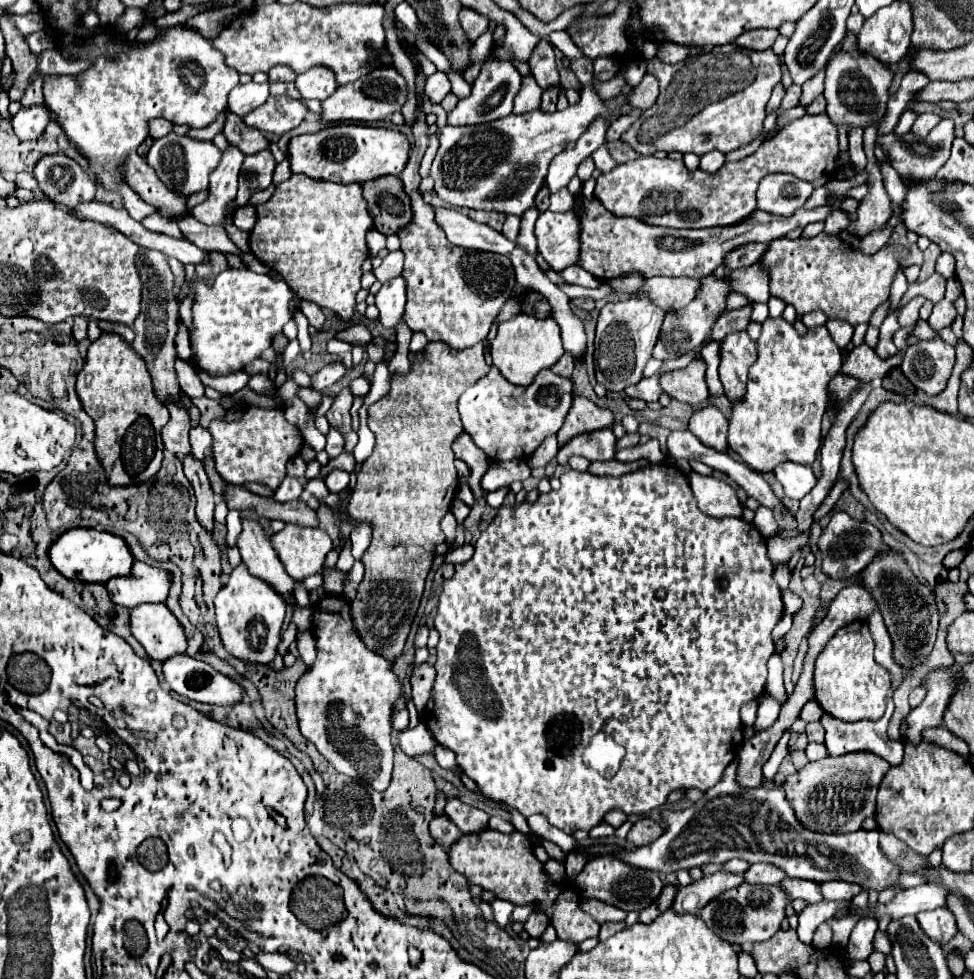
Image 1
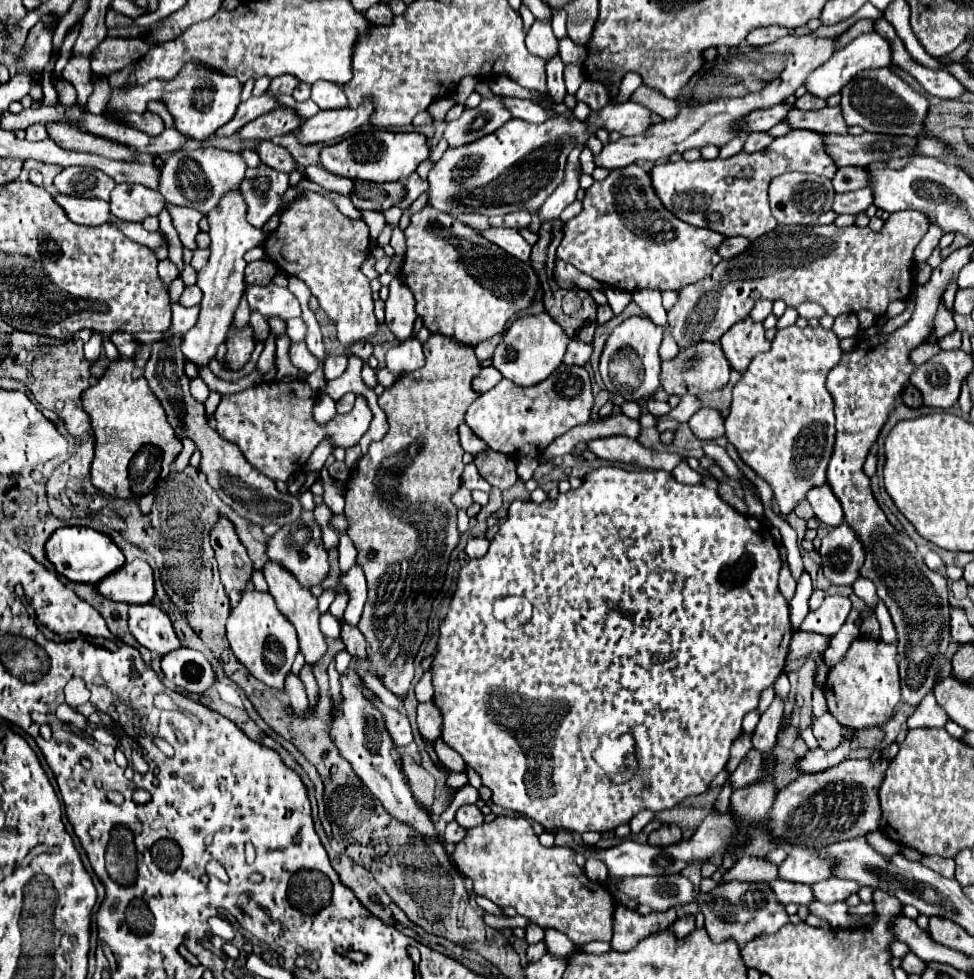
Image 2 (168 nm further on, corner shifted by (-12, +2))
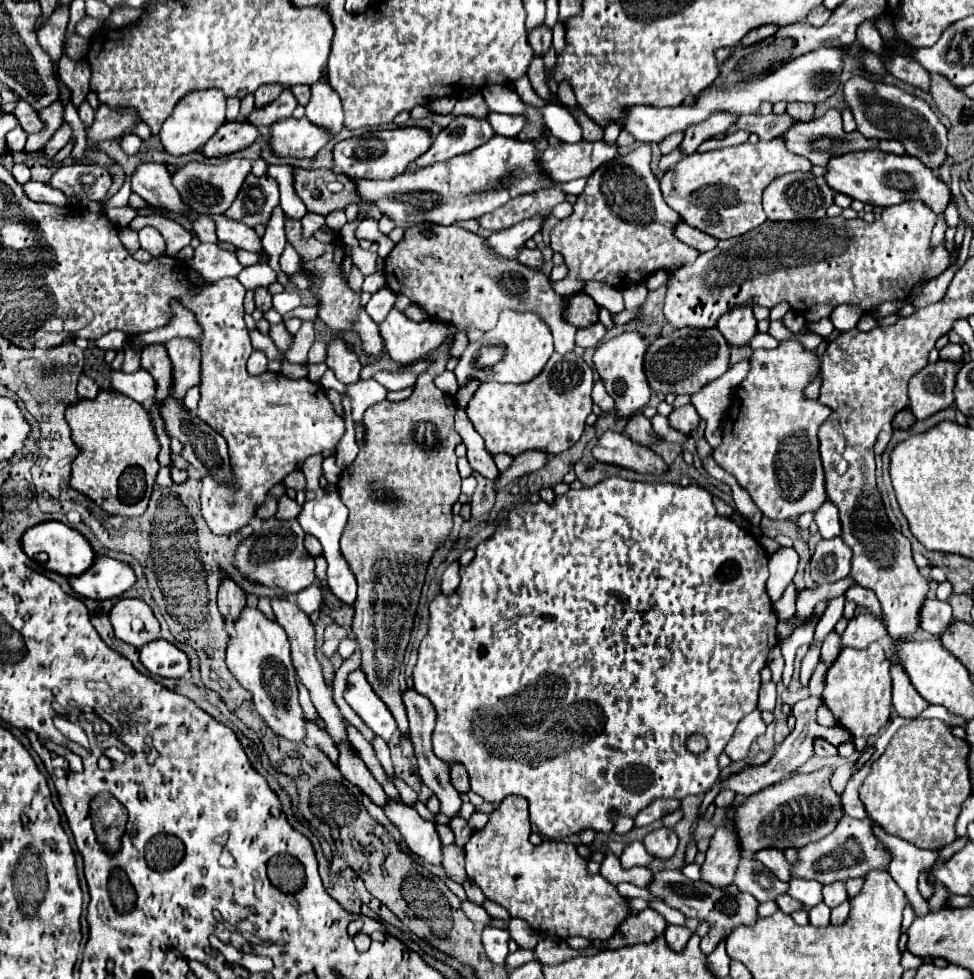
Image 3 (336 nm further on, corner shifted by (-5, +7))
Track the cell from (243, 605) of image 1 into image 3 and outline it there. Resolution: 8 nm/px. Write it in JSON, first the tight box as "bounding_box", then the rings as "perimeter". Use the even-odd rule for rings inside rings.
{"bounding_box":[227,606,305,742],"perimeter":[[[251,606],[243,608],[233,628],[235,636],[227,644],[227,668],[239,680],[239,684],[253,694],[257,712],[265,718],[275,734],[293,742],[305,740],[305,716],[297,700],[295,668],[291,664],[285,630],[275,620],[269,620],[259,608]]]}

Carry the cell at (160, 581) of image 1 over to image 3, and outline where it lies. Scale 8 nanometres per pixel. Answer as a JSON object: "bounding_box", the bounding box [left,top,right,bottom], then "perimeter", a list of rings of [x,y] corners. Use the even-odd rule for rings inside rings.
{"bounding_box":[69,556,137,600],"perimeter":[[[99,556],[87,572],[83,572],[81,576],[69,578],[71,588],[77,594],[93,600],[117,598],[129,588],[133,588],[135,582],[137,582],[137,576],[131,564],[109,556]]]}

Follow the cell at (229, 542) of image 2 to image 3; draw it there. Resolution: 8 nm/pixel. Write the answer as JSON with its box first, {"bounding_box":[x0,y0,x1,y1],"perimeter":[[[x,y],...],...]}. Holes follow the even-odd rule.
{"bounding_box":[219,578,245,620],"perimeter":[[[223,578],[219,584],[219,612],[223,616],[231,616],[233,620],[237,620],[237,616],[241,614],[241,608],[245,606],[245,592],[243,588],[233,580],[233,578]]]}

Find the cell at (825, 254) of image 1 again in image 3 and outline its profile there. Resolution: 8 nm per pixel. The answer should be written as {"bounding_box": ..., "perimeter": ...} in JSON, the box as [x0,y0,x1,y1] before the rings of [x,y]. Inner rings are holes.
{"bounding_box":[663,200,949,328],"perimeter":[[[907,200],[907,202],[901,202],[901,204],[897,204],[897,206],[885,206],[883,208],[883,212],[881,212],[881,216],[873,222],[873,224],[867,224],[863,218],[855,218],[855,220],[845,220],[843,216],[835,216],[835,218],[821,218],[821,220],[797,220],[797,222],[771,222],[771,220],[767,220],[767,222],[763,222],[757,230],[751,230],[751,232],[747,232],[747,234],[741,234],[741,236],[737,236],[737,238],[729,238],[729,240],[721,240],[719,244],[717,244],[717,248],[713,248],[713,250],[709,250],[709,252],[703,252],[693,264],[689,264],[689,266],[683,266],[683,268],[679,268],[677,272],[673,272],[673,274],[669,274],[669,282],[667,282],[667,294],[665,294],[665,304],[663,304],[663,314],[665,314],[665,318],[667,318],[667,322],[671,324],[671,328],[713,328],[715,324],[717,324],[717,320],[725,314],[725,312],[729,312],[729,310],[733,310],[733,308],[737,308],[737,306],[747,306],[747,304],[759,304],[759,306],[767,306],[767,308],[773,308],[775,304],[779,304],[779,302],[787,302],[793,310],[799,310],[799,312],[807,312],[813,304],[831,304],[831,306],[839,306],[839,304],[855,304],[855,306],[859,306],[859,308],[863,308],[865,312],[869,312],[871,308],[875,310],[879,304],[883,304],[883,302],[893,302],[893,300],[905,300],[909,294],[911,294],[911,290],[909,290],[909,280],[911,280],[911,288],[913,288],[913,284],[917,284],[923,276],[927,278],[927,280],[931,280],[931,278],[935,278],[935,276],[939,276],[947,266],[949,266],[949,252],[943,248],[943,244],[941,246],[937,246],[935,248],[935,252],[927,252],[927,248],[929,248],[929,238],[931,238],[931,230],[933,230],[933,226],[935,226],[935,222],[937,222],[937,216],[933,214],[933,210],[929,208],[929,206],[925,206],[923,202],[919,202],[919,200]]]}

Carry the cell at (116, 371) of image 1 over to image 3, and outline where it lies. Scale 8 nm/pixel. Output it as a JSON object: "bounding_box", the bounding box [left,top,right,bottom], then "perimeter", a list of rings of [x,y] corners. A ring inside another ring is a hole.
{"bounding_box":[65,388,161,518],"perimeter":[[[111,388],[111,390],[99,390],[99,394],[93,400],[79,398],[75,404],[69,404],[65,412],[65,420],[71,428],[71,438],[75,446],[79,448],[79,454],[73,460],[73,474],[69,482],[71,488],[89,496],[107,514],[117,514],[117,516],[127,516],[127,518],[141,516],[147,510],[147,502],[153,492],[155,476],[159,470],[157,456],[161,450],[153,420],[151,420],[151,412],[143,404]]]}

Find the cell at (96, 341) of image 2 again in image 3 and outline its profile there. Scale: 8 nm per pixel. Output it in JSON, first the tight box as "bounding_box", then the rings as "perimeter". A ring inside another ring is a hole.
{"bounding_box":[77,372,99,398],"perimeter":[[[81,372],[81,376],[79,376],[79,386],[77,386],[77,394],[79,394],[79,398],[95,398],[97,396],[97,392],[99,392],[99,386],[97,386],[97,382],[93,380],[93,378],[89,378],[85,372]]]}

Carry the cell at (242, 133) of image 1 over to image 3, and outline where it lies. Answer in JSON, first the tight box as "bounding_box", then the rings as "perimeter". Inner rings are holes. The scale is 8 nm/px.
{"bounding_box":[293,168,361,216],"perimeter":[[[293,168],[295,194],[303,200],[309,212],[317,212],[327,216],[333,210],[343,210],[349,204],[359,204],[361,196],[357,196],[357,184],[345,174],[335,174],[333,170],[303,170]],[[341,180],[343,190],[331,192],[329,182]]]}

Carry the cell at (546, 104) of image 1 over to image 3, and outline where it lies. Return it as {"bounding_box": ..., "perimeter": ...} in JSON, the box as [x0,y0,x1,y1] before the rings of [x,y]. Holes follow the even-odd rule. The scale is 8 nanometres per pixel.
{"bounding_box":[529,26,551,56],"perimeter":[[[545,26],[535,28],[529,34],[529,44],[531,44],[535,56],[545,56],[549,52],[549,48],[551,48],[551,30],[545,28]]]}

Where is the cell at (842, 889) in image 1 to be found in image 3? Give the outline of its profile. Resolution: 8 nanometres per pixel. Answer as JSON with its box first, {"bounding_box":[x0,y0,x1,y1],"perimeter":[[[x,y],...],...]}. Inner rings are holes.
{"bounding_box":[789,878,823,908],"perimeter":[[[793,878],[791,882],[791,888],[789,888],[789,896],[797,898],[799,902],[805,904],[805,908],[813,908],[817,906],[819,902],[823,902],[823,884],[817,884],[817,880],[801,880],[801,878]]]}

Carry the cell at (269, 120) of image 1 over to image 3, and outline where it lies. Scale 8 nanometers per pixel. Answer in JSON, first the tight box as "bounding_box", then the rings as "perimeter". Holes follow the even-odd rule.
{"bounding_box":[203,120,259,158],"perimeter":[[[237,120],[225,122],[215,132],[215,136],[203,146],[203,152],[209,158],[233,154],[233,152],[239,152],[239,150],[251,146],[257,138],[259,138],[257,126],[253,126],[249,122],[237,122]]]}

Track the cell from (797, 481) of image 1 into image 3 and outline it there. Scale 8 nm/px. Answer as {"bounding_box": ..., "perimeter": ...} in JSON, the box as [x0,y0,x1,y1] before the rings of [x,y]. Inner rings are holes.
{"bounding_box":[815,500,841,538],"perimeter":[[[827,500],[825,504],[821,504],[821,508],[815,510],[815,524],[819,526],[819,532],[823,538],[833,538],[841,534],[841,522],[839,522],[839,512],[837,506]]]}

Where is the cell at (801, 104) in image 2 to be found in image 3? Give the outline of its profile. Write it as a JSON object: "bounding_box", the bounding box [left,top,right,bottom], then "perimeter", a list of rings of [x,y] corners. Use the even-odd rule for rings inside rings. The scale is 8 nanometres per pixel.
{"bounding_box":[787,102,815,122],"perimeter":[[[793,102],[793,104],[787,104],[787,112],[789,112],[795,120],[809,122],[809,120],[813,120],[815,104],[801,104],[801,102]]]}

